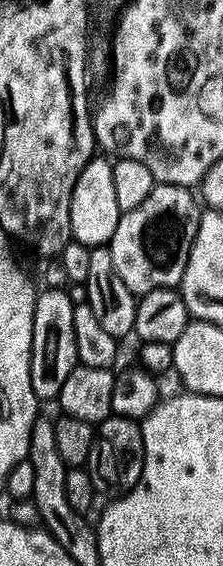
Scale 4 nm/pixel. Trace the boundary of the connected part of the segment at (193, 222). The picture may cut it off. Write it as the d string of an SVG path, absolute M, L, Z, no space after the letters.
M163 182L154 185L151 196L147 196L143 204L122 213L119 228L115 228L115 236L111 236L107 245L119 280L127 284L134 296L159 288L180 287L201 212L202 207L190 187Z

